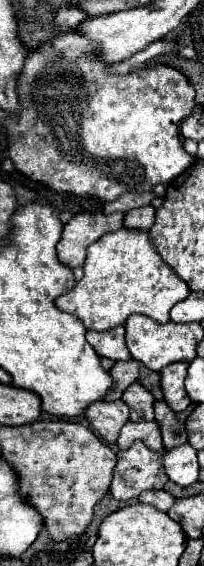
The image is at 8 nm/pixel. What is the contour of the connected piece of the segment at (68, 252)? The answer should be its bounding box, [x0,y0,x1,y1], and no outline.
[56,212,124,268]

